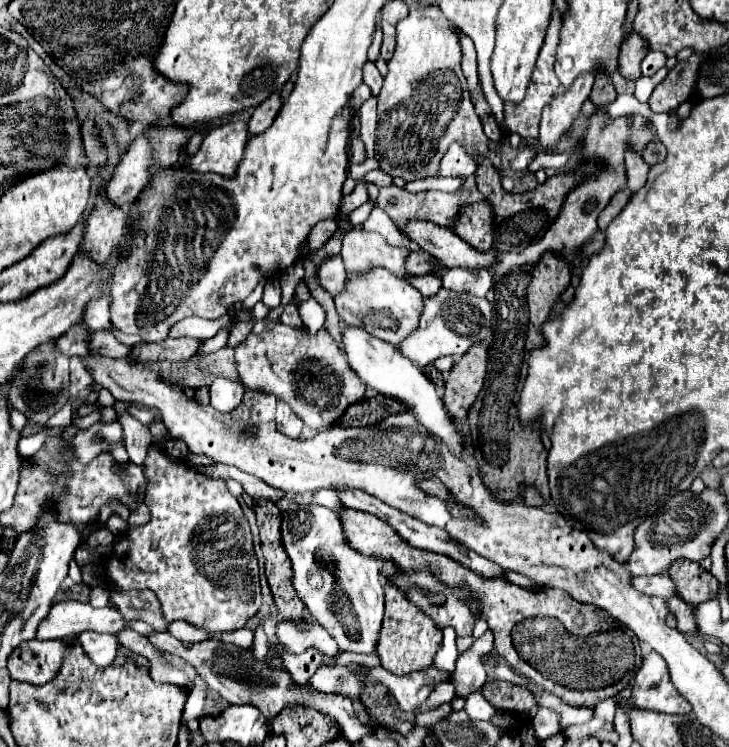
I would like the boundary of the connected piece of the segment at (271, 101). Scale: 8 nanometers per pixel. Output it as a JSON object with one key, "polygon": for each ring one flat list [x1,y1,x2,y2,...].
{"polygon":[[271,94,261,106,257,106,247,122,249,126,249,134,251,136,257,136,257,134,263,134,275,120,277,112,281,108,281,100,279,100,279,94]]}

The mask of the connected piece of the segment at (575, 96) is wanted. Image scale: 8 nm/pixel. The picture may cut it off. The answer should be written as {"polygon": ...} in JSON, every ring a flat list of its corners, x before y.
{"polygon":[[585,72,575,80,575,84,565,94,553,98,553,102,543,108,541,132,539,132,541,146,547,148,557,144,559,138,565,134,565,130,571,128,571,124,581,112,581,104,589,98,593,82,595,82,595,76]]}

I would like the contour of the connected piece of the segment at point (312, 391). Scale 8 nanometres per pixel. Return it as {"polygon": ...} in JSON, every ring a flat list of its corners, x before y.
{"polygon":[[277,324,261,334,249,334,235,348,239,380,245,388,271,392,291,404,293,412,317,432,333,428,349,404,365,398,365,384,349,368,343,352,321,328,317,334]]}

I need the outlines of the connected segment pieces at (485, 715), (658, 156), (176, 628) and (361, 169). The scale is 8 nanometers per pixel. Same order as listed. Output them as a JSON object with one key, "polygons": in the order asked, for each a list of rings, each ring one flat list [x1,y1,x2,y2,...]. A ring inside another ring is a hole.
{"polygons":[[[481,690,472,692,465,700,465,712,470,720,491,720,495,716,495,708,483,698]],[[653,140,647,144,645,152,643,152,643,160,649,164,649,166,655,166,657,162,663,162,665,160,665,146,659,142,659,140]],[[183,620,171,622,169,628,167,628,167,632,169,632,173,638,181,640,181,642,193,642,193,644,197,644,197,642,201,642,201,640,213,637,211,634,207,634,205,630,199,630,199,628,191,626,191,624,183,622]],[[371,158,371,160,365,160,363,164,349,164,349,168,347,168,347,176,351,176,353,180,363,180,363,176,369,172,369,170,373,170,373,168,377,168,379,164,377,164,377,160,375,158]]]}

